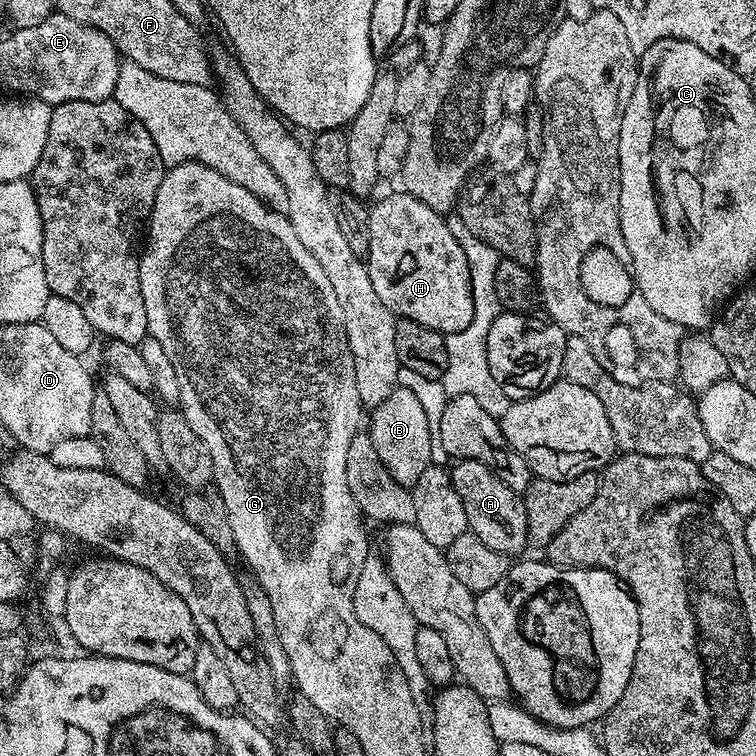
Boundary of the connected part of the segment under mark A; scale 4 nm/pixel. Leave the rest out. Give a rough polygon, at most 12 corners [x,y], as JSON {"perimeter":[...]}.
{"perimeter":[[482,462],[450,471],[469,532],[509,558],[529,547],[521,493]]}

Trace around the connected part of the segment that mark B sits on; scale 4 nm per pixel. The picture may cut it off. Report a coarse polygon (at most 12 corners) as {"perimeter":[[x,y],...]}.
{"perimeter":[[399,386],[366,431],[394,482],[411,489],[433,463],[430,422]]}

